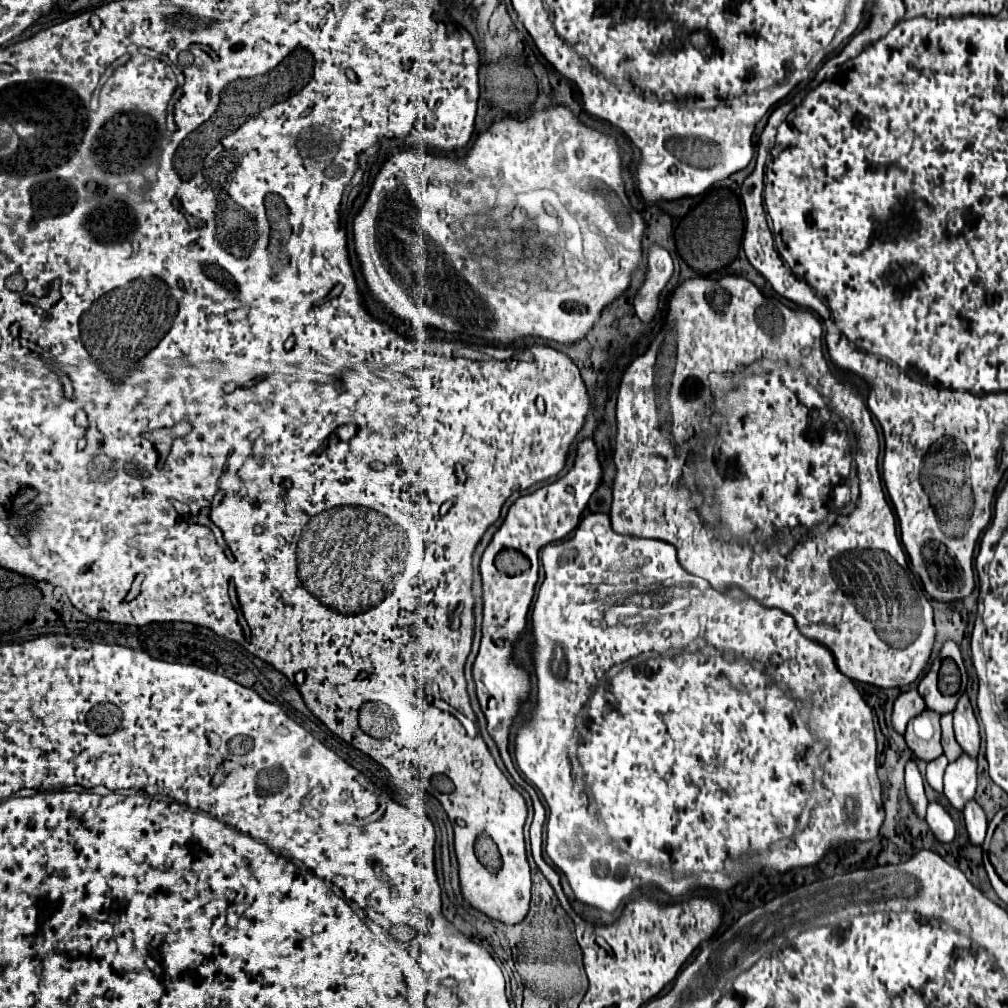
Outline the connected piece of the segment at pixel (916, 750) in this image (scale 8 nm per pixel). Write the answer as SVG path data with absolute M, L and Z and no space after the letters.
M924 710L922 716L910 720L904 738L914 758L920 758L924 762L936 760L938 756L942 756L940 716L934 716L934 712Z

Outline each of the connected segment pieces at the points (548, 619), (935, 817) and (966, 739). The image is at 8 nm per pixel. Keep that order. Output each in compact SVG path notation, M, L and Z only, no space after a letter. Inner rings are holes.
M602 512L584 516L582 522L578 524L578 528L576 528L576 532L574 532L572 538L562 540L562 542L548 544L548 546L542 550L542 564L544 564L544 582L542 582L542 586L540 586L540 590L538 590L538 598L536 598L536 604L534 604L534 608L532 608L532 658L534 658L534 674L536 674L536 678L538 678L538 692L536 692L536 702L532 704L530 716L526 716L526 718L522 720L522 728L520 728L518 734L516 734L516 740L514 740L514 756L516 756L517 766L525 779L533 786L536 786L540 794L544 796L544 801L548 810L550 810L546 823L547 836L545 851L548 858L554 862L554 866L560 868L560 870L564 872L564 876L568 878L568 884L570 884L570 888L574 890L576 900L580 900L582 904L588 904L588 906L592 906L592 908L598 908L598 910L602 910L602 912L612 914L612 912L616 912L616 908L622 904L622 900L630 898L630 896L632 896L638 888L642 888L642 886L652 886L652 888L658 888L658 890L662 890L664 894L668 894L668 896L672 896L672 898L678 898L678 896L682 896L682 880L688 880L690 876L696 876L696 878L698 878L698 886L696 886L696 888L707 888L708 890L714 891L728 890L728 888L736 886L736 884L744 878L744 874L742 874L740 868L736 868L734 872L729 871L733 870L735 865L745 867L743 868L743 870L745 870L746 867L748 867L747 863L750 854L752 854L752 867L754 867L754 871L757 871L752 873L752 875L760 873L760 871L768 872L768 874L784 874L784 872L788 872L788 870L792 870L792 868L796 868L796 866L798 866L798 868L816 866L820 860L824 860L824 858L826 858L832 850L836 850L836 848L848 846L848 844L858 842L858 840L860 840L860 842L862 842L862 840L874 840L874 838L878 836L880 826L882 826L882 822L884 822L884 808L882 808L882 788L880 788L880 780L878 780L878 774L876 774L876 734L874 734L874 716L872 716L872 710L870 710L870 706L864 702L864 698L862 698L862 694L858 692L856 684L854 684L850 678L846 678L846 676L838 670L832 652L830 652L824 644L818 644L816 640L810 640L810 638L806 638L804 634L800 634L800 630L796 628L796 622L794 622L794 618L792 618L790 614L786 614L786 612L782 612L782 610L778 610L778 608L764 608L758 600L746 596L740 588L730 588L730 590L726 590L726 592L714 590L706 580L688 574L688 572L680 566L680 562L678 562L678 558L676 558L676 548L674 548L672 544L662 542L662 540L650 540L650 538L636 538L636 536L618 534L618 532L612 530L610 516L608 516L608 514L602 514ZM636 574L642 576L640 584L638 584L638 580L636 580ZM634 586L636 586L636 588L638 588L638 586L640 586L640 588L646 588L646 594L649 594L649 603L647 597L644 598L644 596L633 595L628 599L628 602L623 603L628 605L622 608L622 611L625 610L626 613L629 613L629 616L620 619L620 622L613 626L608 626L604 622L603 614L602 627L592 624L596 618L602 618L602 612L604 612L606 608L610 608L610 606L614 606L614 604L622 604L622 600L628 598L628 588L634 588ZM644 653L645 660L636 658L634 662L630 662L630 658ZM774 656L778 656L778 664L772 664ZM620 662L626 662L626 664L622 664L622 670L620 670L618 674L614 674L612 678L608 678L608 670L610 670L612 666L620 664ZM754 664L762 664L764 670L756 668Z
M930 802L930 804L928 804L926 822L928 822L932 834L934 834L940 842L952 842L952 840L954 840L956 826L954 826L950 814L948 814L938 802Z
M966 694L958 702L958 708L954 710L954 734L956 734L956 742L960 744L964 754L968 754L970 758L978 756L980 726L978 726L978 720L974 716L974 710L972 710Z

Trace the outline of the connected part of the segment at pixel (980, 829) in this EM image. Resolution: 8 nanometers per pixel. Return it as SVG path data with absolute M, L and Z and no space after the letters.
M970 800L970 804L966 804L964 808L964 820L966 820L966 830L968 830L968 838L974 846L982 846L984 836L986 836L986 814L984 810L978 806L976 800Z

